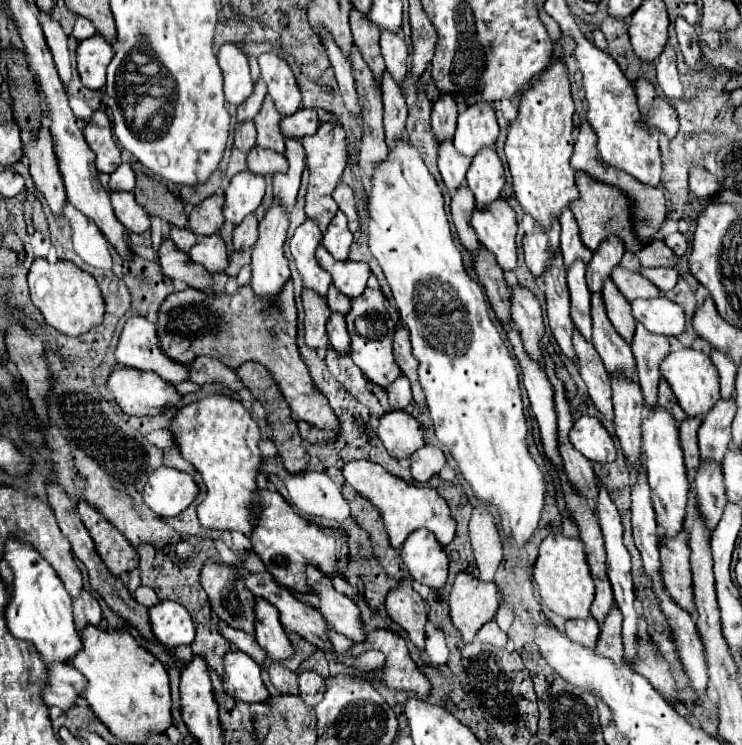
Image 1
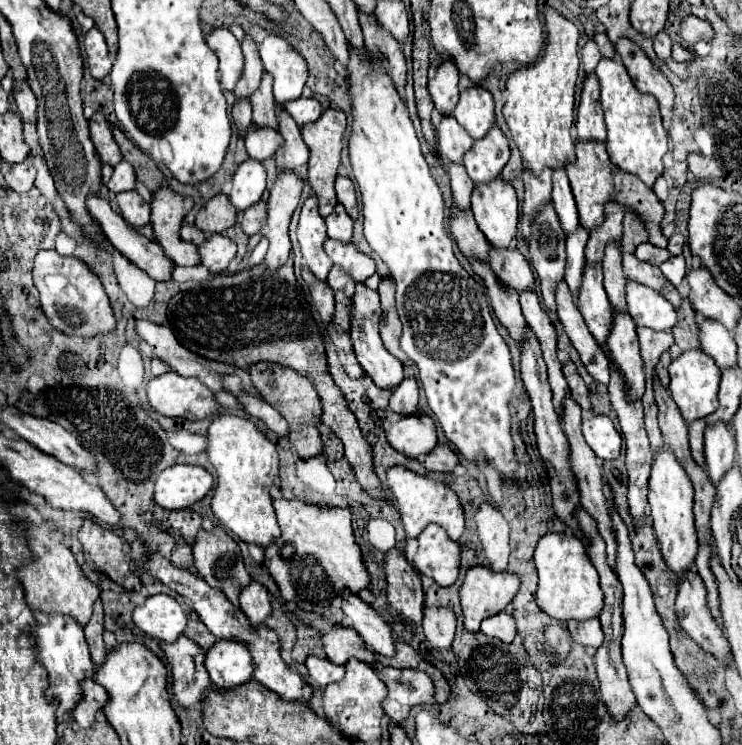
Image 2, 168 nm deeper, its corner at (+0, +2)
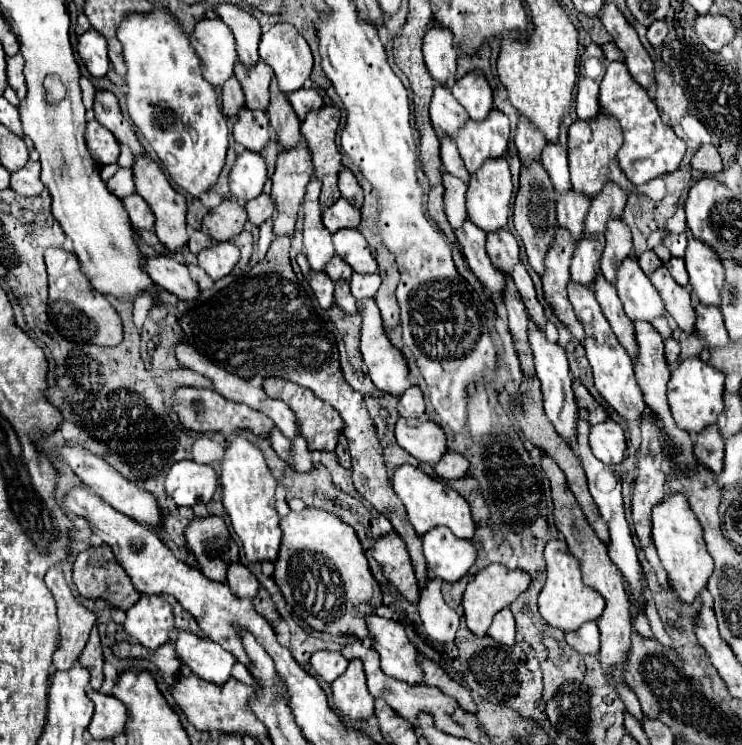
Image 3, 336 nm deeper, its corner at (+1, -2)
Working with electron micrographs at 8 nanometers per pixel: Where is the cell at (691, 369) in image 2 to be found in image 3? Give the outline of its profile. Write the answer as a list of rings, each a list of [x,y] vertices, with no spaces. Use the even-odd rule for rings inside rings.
[[[687,357],[683,359],[671,373],[669,385],[667,385],[667,399],[673,413],[673,419],[679,427],[683,427],[689,433],[699,433],[707,425],[713,425],[717,421],[717,415],[723,409],[723,375],[713,365],[699,357]]]

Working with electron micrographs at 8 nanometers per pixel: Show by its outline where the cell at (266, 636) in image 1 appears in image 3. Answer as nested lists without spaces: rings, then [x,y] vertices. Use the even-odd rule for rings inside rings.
[[[241,563],[229,565],[227,583],[229,583],[233,595],[237,595],[239,599],[245,599],[245,597],[253,599],[257,595],[257,591],[259,591],[259,581]]]

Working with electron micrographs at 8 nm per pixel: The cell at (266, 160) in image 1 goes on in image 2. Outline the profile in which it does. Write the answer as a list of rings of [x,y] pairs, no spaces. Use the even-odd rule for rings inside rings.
[[[250,125],[248,133],[244,135],[244,143],[246,143],[246,151],[252,159],[264,161],[268,157],[274,155],[274,151],[282,145],[282,137],[278,131],[274,131],[272,127],[256,127]]]

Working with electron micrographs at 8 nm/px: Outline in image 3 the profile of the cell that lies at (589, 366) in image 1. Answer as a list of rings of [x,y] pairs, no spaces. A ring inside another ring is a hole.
[[[559,227],[555,243],[549,251],[549,255],[545,257],[545,275],[543,275],[543,291],[545,291],[545,301],[551,305],[553,313],[557,315],[557,319],[571,331],[571,335],[583,343],[585,341],[585,331],[579,323],[579,319],[573,313],[573,307],[569,303],[569,295],[567,295],[567,285],[571,281],[569,275],[569,265],[571,265],[571,257],[575,251],[575,243],[569,237],[569,233],[565,229]]]

